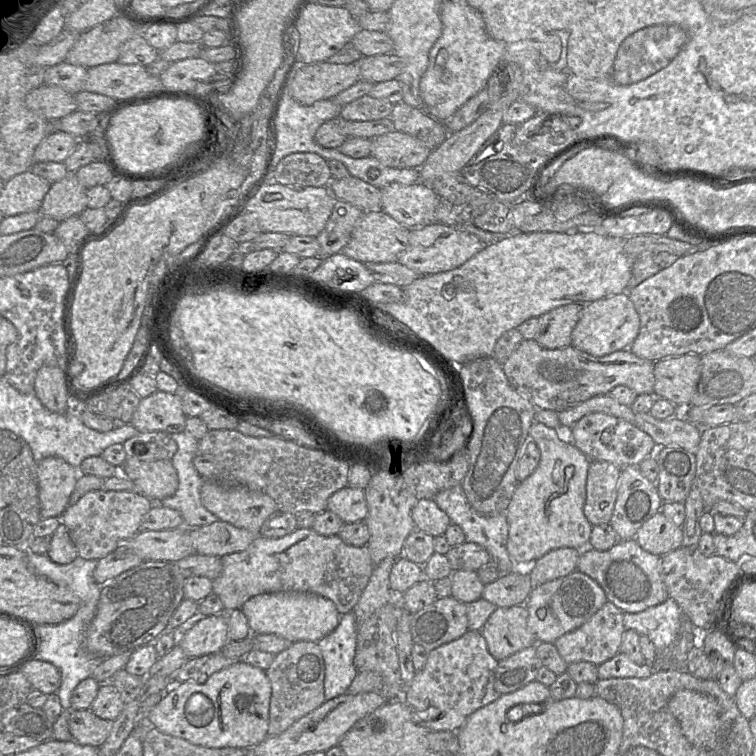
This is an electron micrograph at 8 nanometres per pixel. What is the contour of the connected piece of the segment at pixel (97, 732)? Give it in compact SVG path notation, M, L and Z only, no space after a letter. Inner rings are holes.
M72 710L68 727L74 741L99 748L108 738L113 721L99 718L91 710Z

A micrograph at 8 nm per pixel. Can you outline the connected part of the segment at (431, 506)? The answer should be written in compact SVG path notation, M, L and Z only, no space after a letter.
M420 499L412 509L415 529L433 537L444 535L451 524L448 515L441 510L433 499Z

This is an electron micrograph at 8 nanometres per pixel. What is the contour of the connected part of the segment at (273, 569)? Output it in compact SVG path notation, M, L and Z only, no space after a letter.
M297 528L280 538L258 535L245 550L222 556L220 559L222 571L212 580L212 592L219 596L225 611L241 609L247 600L263 593L300 591L330 599L340 615L343 615L353 611L374 568L366 545L360 547L348 545L339 535L324 536L312 528Z

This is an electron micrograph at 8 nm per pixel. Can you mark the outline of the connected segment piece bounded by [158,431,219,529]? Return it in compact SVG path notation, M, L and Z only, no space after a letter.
M184 431L173 433L171 436L178 446L171 459L178 475L178 488L173 496L163 499L158 504L180 512L184 526L189 529L210 525L219 519L201 502L200 492L205 480L193 464L199 440Z

